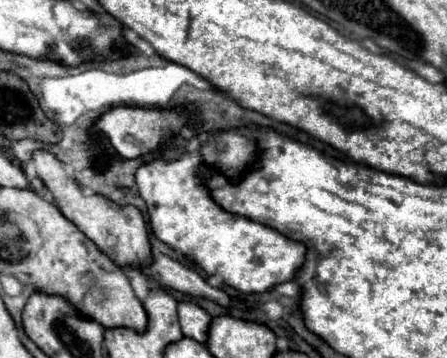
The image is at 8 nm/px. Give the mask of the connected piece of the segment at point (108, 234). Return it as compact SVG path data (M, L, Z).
M42 149L34 151L32 163L34 163L38 177L46 183L46 187L54 195L54 203L64 213L64 217L70 219L88 239L92 239L110 259L114 259L114 263L118 263L118 265L130 263L136 267L136 265L148 263L152 259L146 221L144 221L140 209L136 209L134 205L118 205L104 195L84 193L82 187L66 175L64 163L58 161L56 155L50 151L42 151Z

